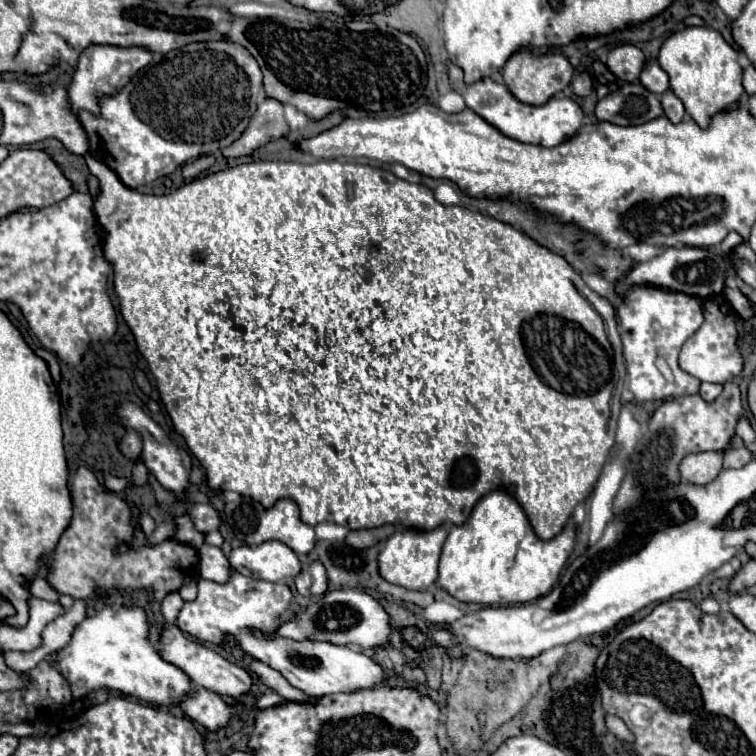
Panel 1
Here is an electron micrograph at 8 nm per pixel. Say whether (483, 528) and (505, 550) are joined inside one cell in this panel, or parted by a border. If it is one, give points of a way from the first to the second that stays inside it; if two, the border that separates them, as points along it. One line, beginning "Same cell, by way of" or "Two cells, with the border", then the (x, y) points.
Same cell, by way of (497, 541)

